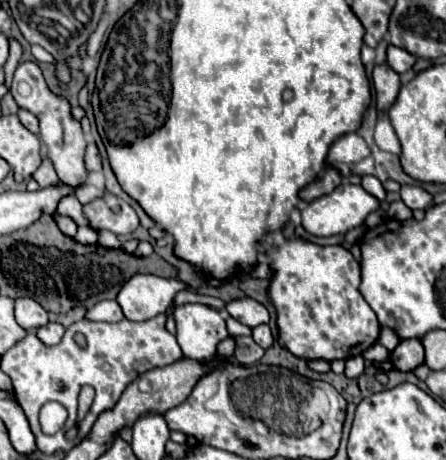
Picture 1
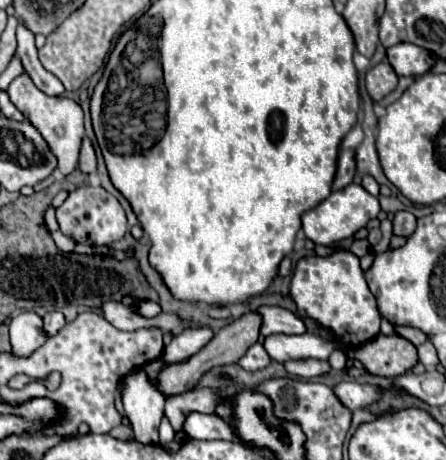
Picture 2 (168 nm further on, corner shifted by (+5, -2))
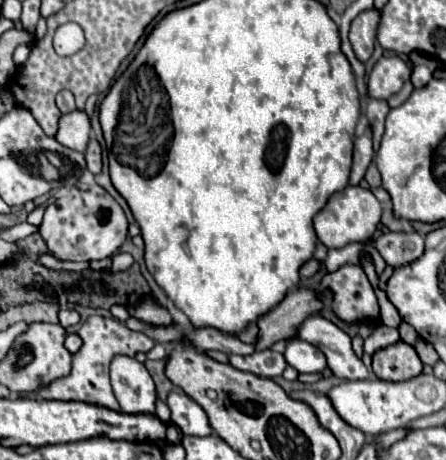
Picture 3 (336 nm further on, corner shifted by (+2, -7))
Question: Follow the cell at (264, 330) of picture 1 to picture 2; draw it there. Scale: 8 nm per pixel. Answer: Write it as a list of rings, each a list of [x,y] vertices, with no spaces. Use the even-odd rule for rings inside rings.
[[[272,334],[264,342],[266,352],[276,362],[286,360],[328,360],[334,346],[332,342],[316,336],[316,334],[300,334],[300,336],[288,336],[288,334]]]

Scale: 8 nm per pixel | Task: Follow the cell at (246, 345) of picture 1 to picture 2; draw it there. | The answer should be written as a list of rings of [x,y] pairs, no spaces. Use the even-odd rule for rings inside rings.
[[[254,344],[248,348],[248,352],[238,360],[238,364],[244,368],[244,370],[262,370],[270,364],[270,356],[268,352],[264,350],[262,344]]]

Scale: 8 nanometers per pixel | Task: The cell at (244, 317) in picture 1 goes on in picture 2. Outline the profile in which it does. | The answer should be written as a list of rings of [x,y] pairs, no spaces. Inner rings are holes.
[[[262,306],[258,308],[258,312],[262,314],[262,336],[270,336],[270,334],[304,334],[306,332],[306,324],[290,310],[278,308],[278,306]]]

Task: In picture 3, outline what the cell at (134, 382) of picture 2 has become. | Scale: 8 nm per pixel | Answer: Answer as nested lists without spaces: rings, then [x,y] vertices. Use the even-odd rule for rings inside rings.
[[[115,357],[111,361],[111,385],[123,413],[153,415],[157,389],[145,365],[133,357]]]

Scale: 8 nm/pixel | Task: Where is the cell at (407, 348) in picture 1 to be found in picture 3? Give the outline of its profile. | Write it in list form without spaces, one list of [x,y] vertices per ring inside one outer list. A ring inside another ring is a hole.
[[[397,341],[373,355],[373,373],[383,381],[407,381],[417,377],[423,369],[415,349],[403,341]]]

